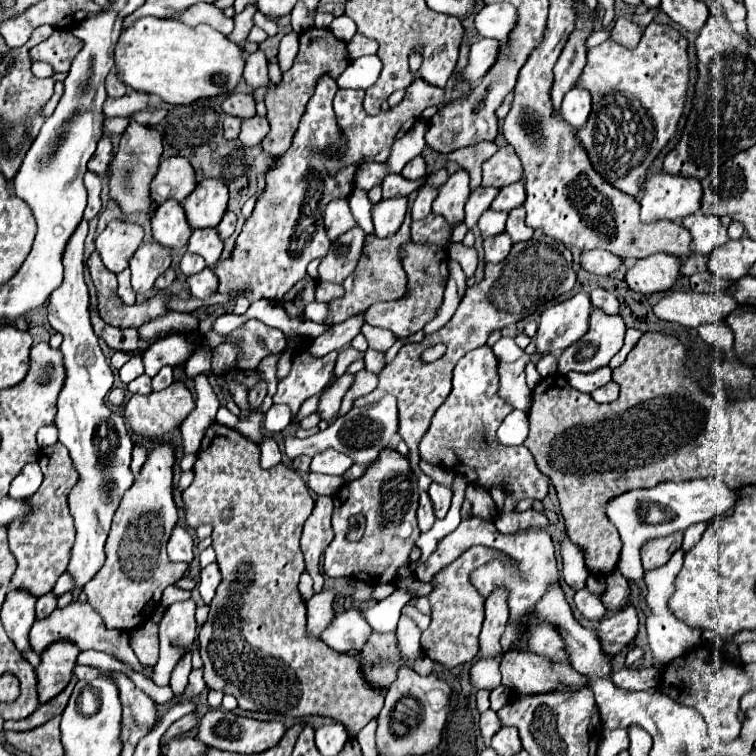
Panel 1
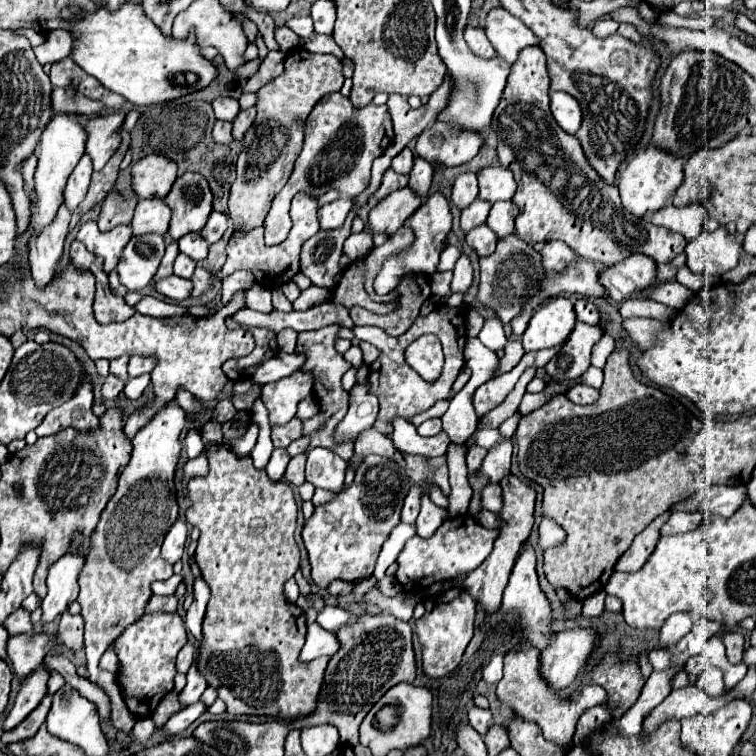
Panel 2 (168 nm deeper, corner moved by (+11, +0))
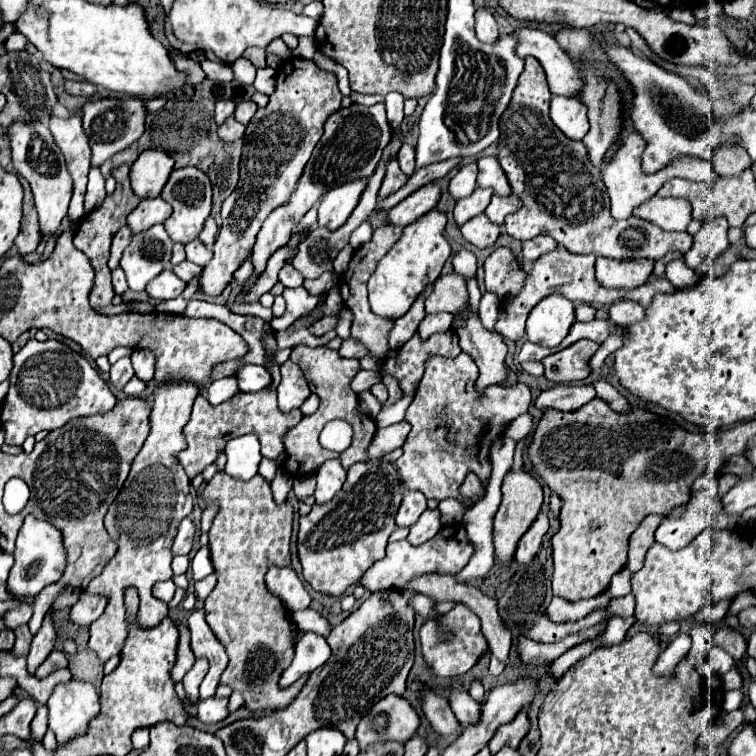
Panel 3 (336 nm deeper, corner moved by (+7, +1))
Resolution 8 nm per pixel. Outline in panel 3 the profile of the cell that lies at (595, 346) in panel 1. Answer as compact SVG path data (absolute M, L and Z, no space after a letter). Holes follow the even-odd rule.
M579 340L569 348L555 352L543 360L545 378L551 382L579 382L589 376L589 358L599 348L593 340Z

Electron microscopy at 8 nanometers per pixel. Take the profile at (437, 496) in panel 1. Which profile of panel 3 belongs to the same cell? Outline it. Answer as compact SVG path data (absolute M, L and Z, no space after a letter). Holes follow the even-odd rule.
M435 508L435 510L425 510L421 514L421 518L411 526L411 532L407 536L407 540L413 544L413 546L419 546L419 544L425 544L427 540L431 540L433 536L437 536L437 532L443 528L443 522L441 522L441 512Z

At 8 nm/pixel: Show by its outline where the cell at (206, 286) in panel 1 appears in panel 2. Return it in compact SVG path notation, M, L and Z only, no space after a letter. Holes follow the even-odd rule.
M169 275L169 277L165 277L165 279L155 281L155 283L153 283L153 287L155 287L155 291L157 291L157 293L165 295L167 299L181 301L181 299L189 297L189 293L191 293L191 287L193 287L193 285L191 285L191 281L189 281L189 279L181 279L181 277L177 277L177 275Z

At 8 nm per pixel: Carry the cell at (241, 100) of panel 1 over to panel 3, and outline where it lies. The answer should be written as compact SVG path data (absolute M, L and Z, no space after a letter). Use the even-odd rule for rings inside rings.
M217 100L215 102L215 122L221 124L225 118L233 116L235 108L237 108L237 104L233 100Z

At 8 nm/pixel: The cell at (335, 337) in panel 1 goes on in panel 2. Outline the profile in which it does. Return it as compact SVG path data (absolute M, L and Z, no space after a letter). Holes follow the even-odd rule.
M277 353L275 357L271 357L269 361L263 361L257 367L257 373L253 373L251 383L255 385L267 385L271 381L279 381L283 377L287 377L293 371L299 371L301 365L305 363L305 355L297 355L297 353Z

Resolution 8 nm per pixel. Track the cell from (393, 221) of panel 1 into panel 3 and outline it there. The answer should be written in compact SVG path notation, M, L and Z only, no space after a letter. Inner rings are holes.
M427 184L425 188L419 188L417 192L407 196L405 200L401 200L397 206L387 210L389 224L405 228L407 224L421 218L425 212L435 208L439 202L439 196L441 196L441 190L437 184Z

